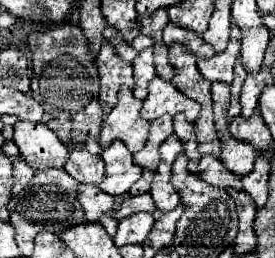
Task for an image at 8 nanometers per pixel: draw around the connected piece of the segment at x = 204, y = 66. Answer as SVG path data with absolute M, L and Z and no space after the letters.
M233 27L231 29L231 39L225 51L213 55L213 57L197 57L197 67L201 71L201 75L207 81L233 81L233 63L235 57L239 55L241 49L241 29Z

